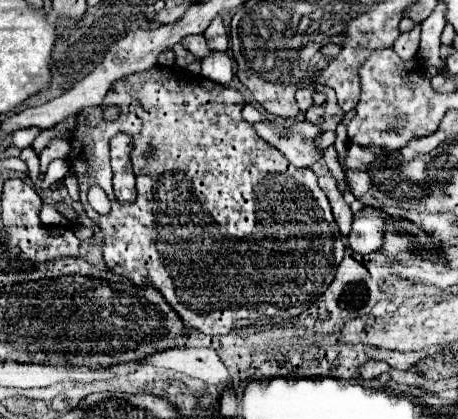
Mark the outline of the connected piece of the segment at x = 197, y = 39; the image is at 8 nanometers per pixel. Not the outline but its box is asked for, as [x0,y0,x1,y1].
[182,34,210,60]

